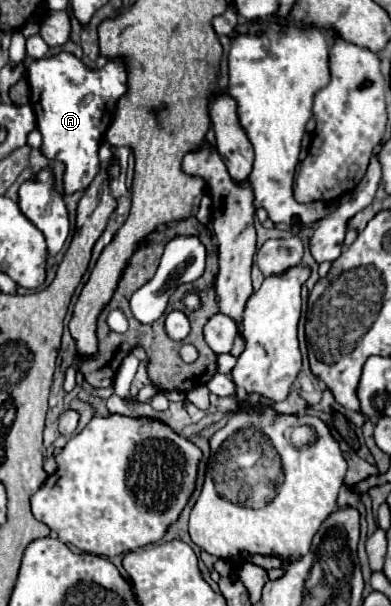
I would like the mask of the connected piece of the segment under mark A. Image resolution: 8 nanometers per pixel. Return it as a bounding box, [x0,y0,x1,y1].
[27,53,127,195]

